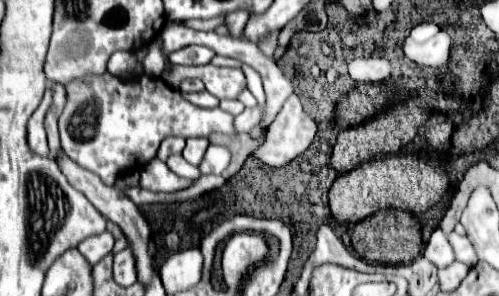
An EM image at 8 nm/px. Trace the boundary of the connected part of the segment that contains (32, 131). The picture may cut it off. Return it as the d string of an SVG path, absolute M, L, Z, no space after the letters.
M49 85L45 91L45 97L41 101L41 105L37 107L37 111L31 115L29 119L29 127L27 127L27 137L29 137L29 147L33 147L35 153L41 155L49 155L49 147L47 147L47 133L45 133L45 113L49 111L53 103L53 87Z

